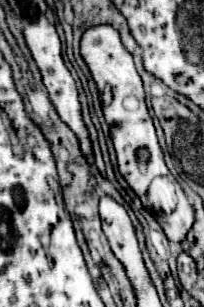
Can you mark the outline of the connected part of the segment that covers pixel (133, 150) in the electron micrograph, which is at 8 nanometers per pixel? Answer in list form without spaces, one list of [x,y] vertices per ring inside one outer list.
[[[91,26],[89,30],[85,30],[81,36],[81,56],[85,58],[91,76],[101,92],[103,114],[111,128],[111,140],[117,152],[119,170],[127,184],[133,188],[133,192],[141,198],[143,206],[151,208],[147,200],[149,184],[159,176],[169,176],[169,168],[165,164],[153,120],[145,106],[143,82],[135,70],[133,56],[125,50],[113,26]]]

